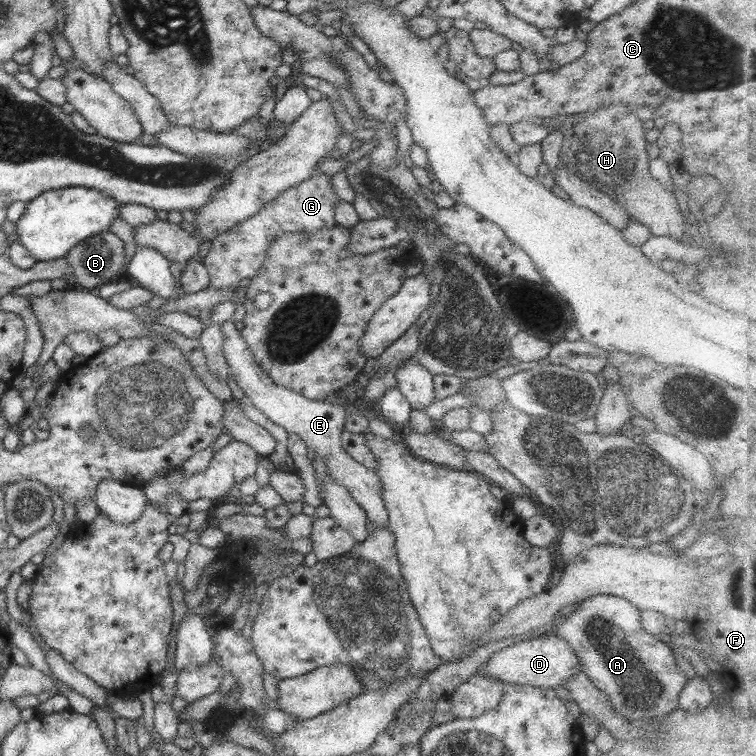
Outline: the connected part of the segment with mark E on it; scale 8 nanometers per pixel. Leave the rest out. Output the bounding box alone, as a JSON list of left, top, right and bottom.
[221,321,388,528]

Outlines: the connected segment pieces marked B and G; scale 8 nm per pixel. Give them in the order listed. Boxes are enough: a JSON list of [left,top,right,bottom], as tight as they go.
[[67,232,125,291],[201,166,338,292]]

